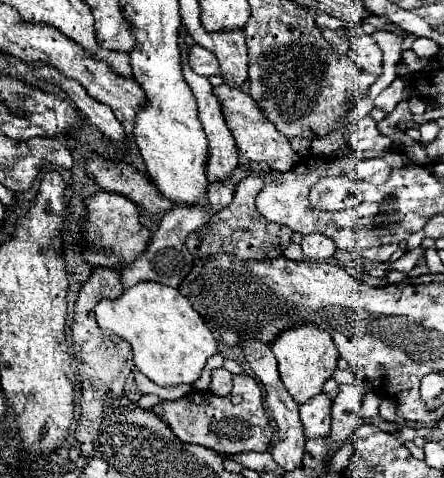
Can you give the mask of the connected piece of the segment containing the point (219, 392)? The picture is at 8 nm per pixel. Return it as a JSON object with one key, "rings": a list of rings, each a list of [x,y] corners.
{"rings":[[[217,368],[217,370],[213,370],[209,390],[211,390],[215,396],[227,396],[227,394],[231,392],[231,388],[233,388],[231,372],[227,372],[225,368]]]}

